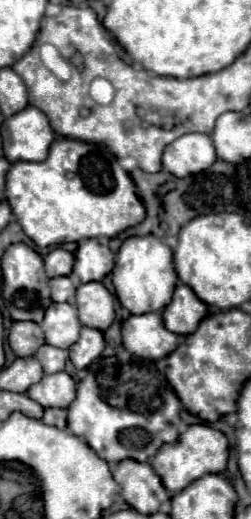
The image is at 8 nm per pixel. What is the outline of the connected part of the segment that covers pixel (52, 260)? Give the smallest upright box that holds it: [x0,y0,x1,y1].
[44,248,74,278]

